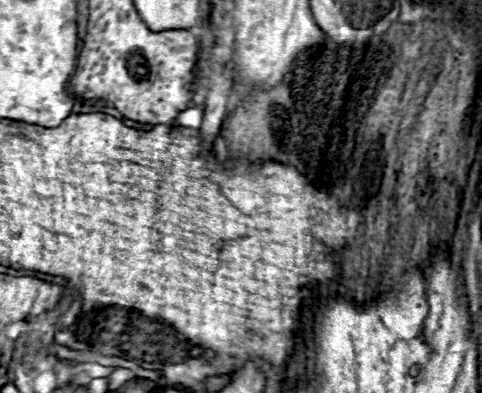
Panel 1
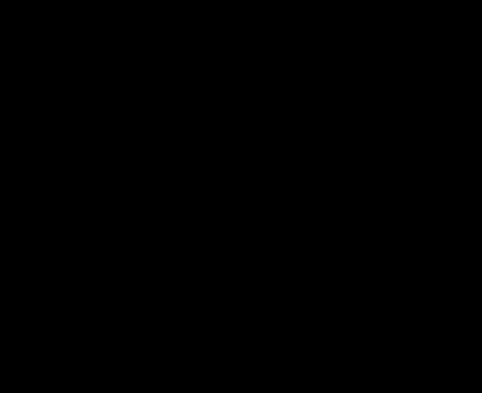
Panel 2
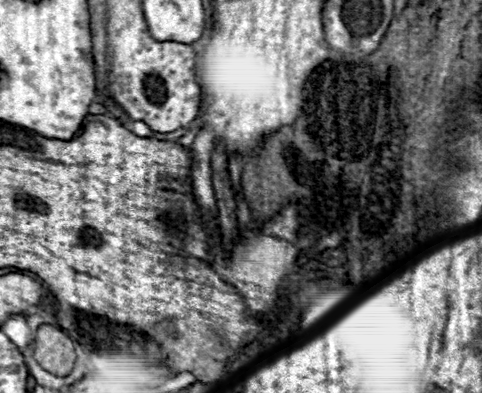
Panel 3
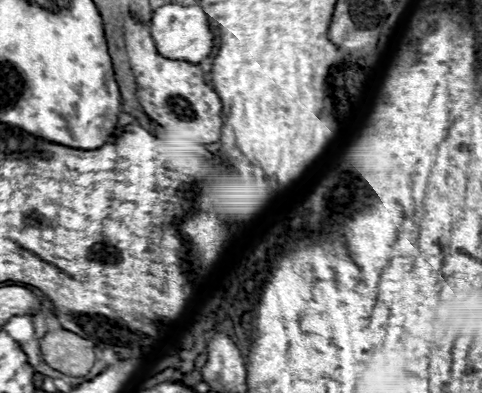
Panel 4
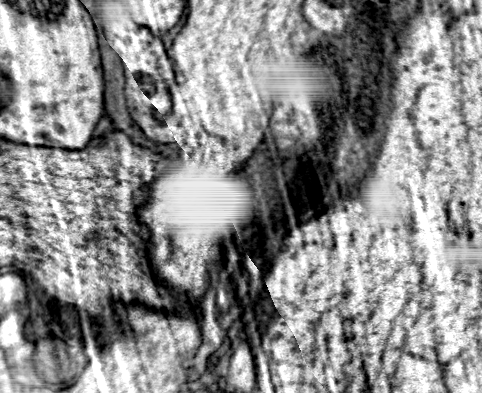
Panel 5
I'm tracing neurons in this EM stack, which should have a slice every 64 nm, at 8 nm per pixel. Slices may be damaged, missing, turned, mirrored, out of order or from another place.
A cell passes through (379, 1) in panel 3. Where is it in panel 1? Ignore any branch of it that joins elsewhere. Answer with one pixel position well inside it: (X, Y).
(363, 3)

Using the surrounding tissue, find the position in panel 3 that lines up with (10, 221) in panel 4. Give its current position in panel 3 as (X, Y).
(2, 204)

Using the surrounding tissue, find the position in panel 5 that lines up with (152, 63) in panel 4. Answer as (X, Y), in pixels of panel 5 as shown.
(122, 31)

